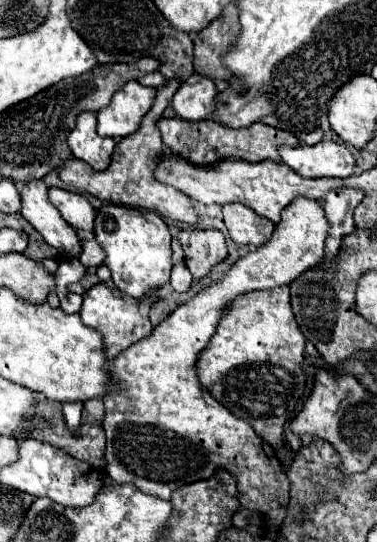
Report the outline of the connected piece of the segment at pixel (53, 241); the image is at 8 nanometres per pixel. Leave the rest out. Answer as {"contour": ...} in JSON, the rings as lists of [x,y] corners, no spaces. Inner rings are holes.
{"contour":[[[43,181],[27,183],[21,189],[21,201],[21,215],[43,235],[51,247],[71,257],[81,255],[81,239],[77,231],[53,207],[47,197],[47,185]]]}

